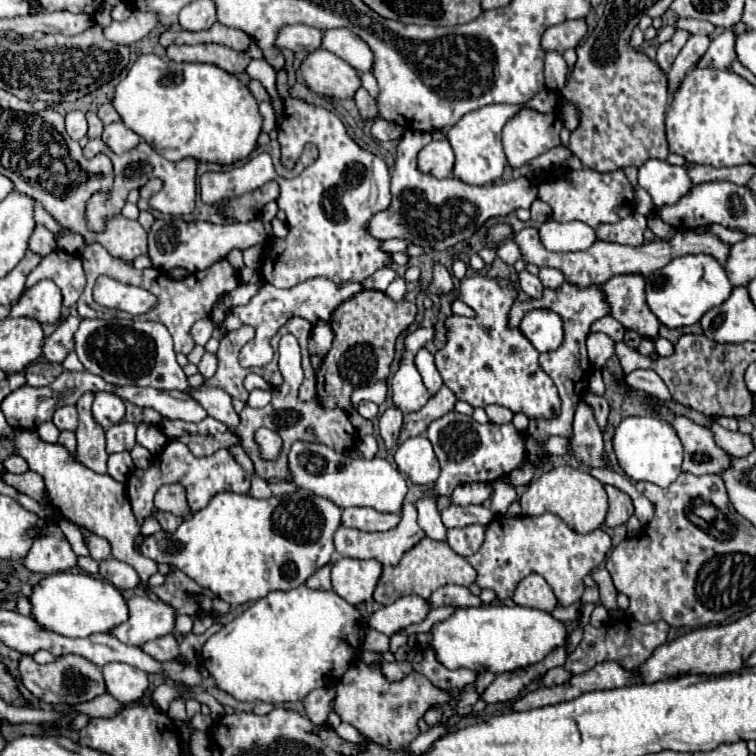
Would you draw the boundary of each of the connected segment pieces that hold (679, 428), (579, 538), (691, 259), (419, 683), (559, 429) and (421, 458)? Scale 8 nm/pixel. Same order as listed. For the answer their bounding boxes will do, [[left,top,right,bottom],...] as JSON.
[[660,410,732,474],[468,514,612,606],[646,254,732,328],[334,660,454,750],[510,282,611,466],[394,436,440,486]]

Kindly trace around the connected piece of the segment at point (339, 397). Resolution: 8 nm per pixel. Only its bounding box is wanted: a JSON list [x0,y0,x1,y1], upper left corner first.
[316,290,416,406]

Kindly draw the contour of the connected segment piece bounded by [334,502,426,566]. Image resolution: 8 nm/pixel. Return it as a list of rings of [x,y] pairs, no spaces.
[[[404,502],[404,512],[402,512],[402,522],[396,530],[388,530],[388,532],[362,532],[356,528],[348,528],[348,526],[340,526],[334,534],[334,544],[336,544],[336,552],[340,556],[348,556],[348,558],[376,558],[378,562],[382,562],[384,566],[392,564],[396,566],[402,558],[404,552],[408,552],[412,546],[416,546],[422,538],[424,538],[424,530],[418,524],[418,512],[416,506],[412,502]]]

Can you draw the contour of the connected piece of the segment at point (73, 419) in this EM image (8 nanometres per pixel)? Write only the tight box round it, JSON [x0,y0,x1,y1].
[54,406,78,432]

